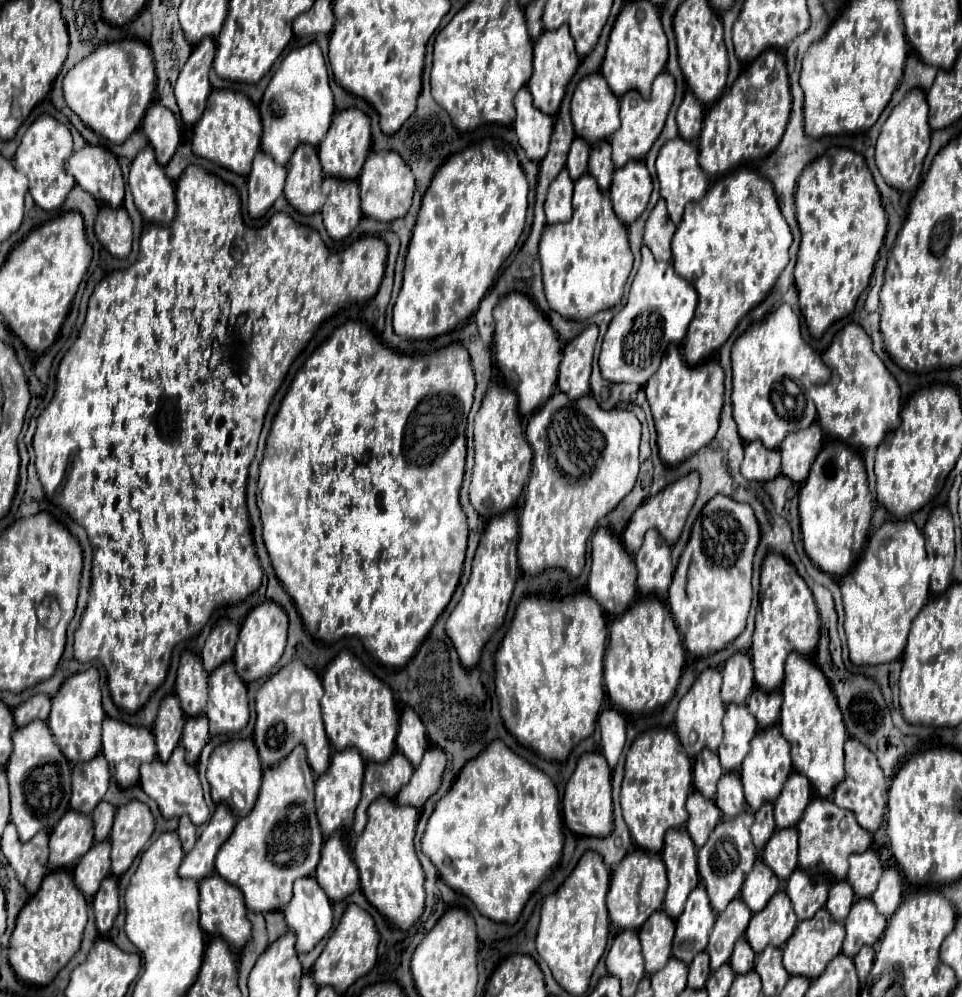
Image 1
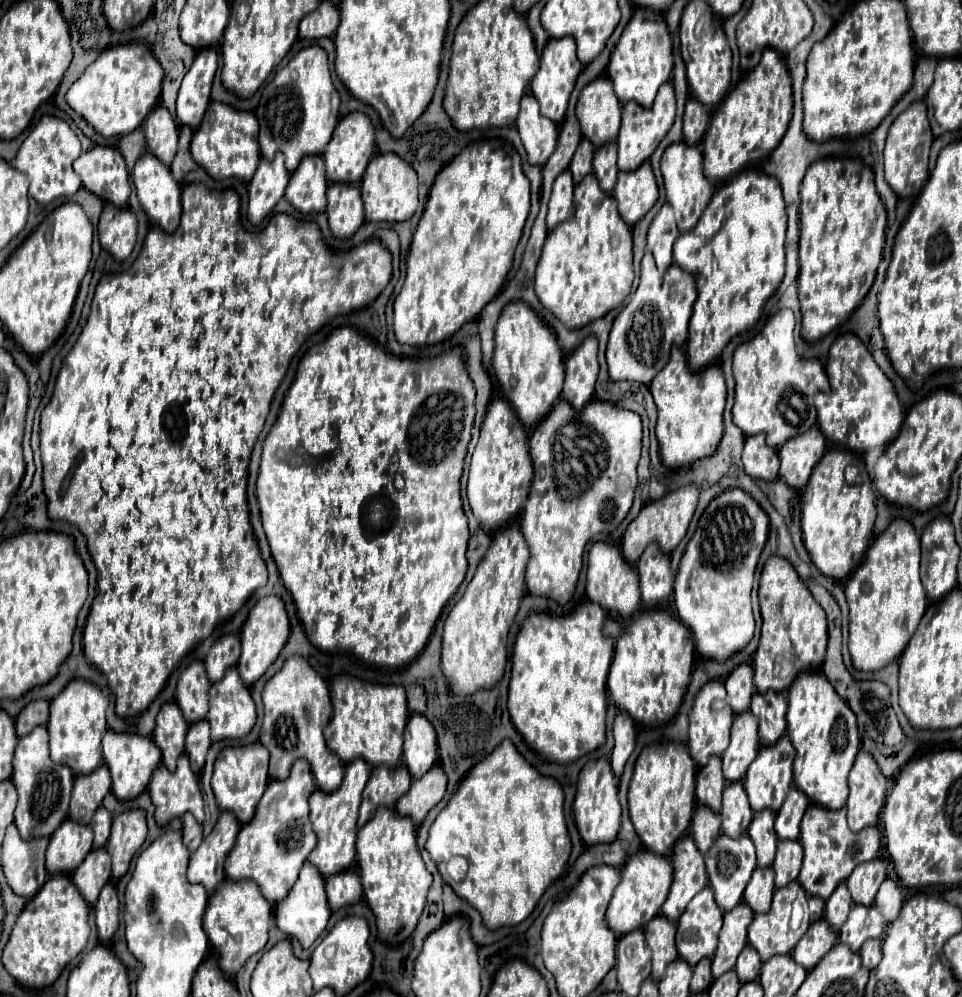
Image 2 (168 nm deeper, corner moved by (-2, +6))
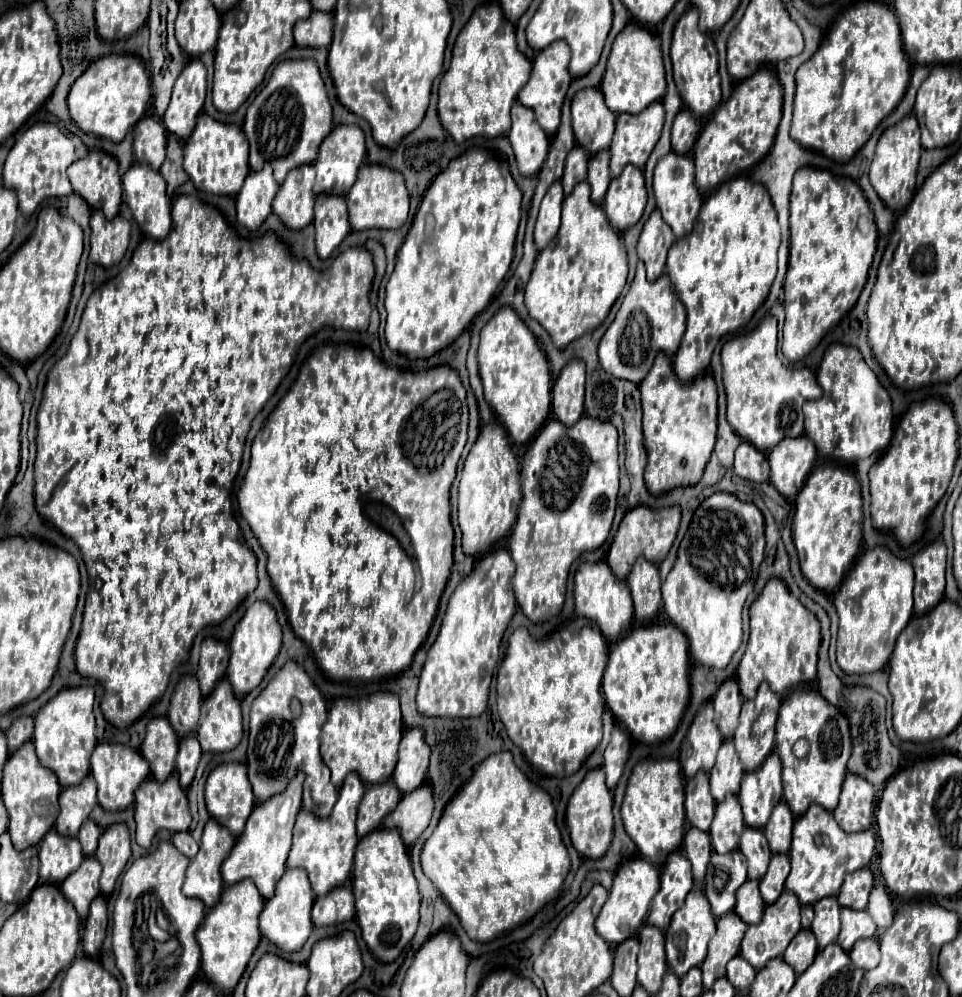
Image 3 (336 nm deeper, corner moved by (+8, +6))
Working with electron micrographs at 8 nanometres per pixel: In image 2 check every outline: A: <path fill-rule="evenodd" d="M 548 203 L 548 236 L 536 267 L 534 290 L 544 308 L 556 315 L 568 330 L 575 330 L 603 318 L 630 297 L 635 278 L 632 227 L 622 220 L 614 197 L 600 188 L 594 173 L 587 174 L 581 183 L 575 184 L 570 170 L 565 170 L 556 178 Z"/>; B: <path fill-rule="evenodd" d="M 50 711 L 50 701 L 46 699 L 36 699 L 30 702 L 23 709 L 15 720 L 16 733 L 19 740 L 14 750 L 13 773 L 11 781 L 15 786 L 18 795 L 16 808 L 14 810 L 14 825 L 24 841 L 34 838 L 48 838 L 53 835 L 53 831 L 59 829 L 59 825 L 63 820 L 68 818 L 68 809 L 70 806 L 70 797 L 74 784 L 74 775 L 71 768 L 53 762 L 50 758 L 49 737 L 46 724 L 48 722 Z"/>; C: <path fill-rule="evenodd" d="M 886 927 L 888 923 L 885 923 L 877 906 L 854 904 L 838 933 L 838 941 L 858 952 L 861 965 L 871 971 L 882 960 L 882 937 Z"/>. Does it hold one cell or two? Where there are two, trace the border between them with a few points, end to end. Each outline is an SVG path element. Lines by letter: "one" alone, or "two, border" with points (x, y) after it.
A: two, border (576, 184), (573, 188), (573, 214), (548, 231)
B: two, border (45, 725), (37, 725), (29, 733), (19, 738)
C: two, border (881, 939), (878, 937), (867, 939), (858, 951)

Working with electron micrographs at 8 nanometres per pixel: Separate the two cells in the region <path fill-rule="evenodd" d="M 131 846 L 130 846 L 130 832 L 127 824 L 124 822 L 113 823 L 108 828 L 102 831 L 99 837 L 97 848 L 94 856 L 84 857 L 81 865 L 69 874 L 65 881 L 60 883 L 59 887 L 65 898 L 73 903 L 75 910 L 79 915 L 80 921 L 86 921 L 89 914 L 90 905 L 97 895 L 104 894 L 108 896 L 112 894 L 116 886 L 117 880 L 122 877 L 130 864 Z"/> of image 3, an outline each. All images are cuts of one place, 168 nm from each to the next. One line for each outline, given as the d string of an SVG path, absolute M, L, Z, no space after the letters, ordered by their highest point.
M124 822L113 823L102 831L94 857L101 863L100 890L104 896L112 894L117 880L130 864L130 832Z
M94 856L84 857L81 865L69 874L59 887L65 898L73 903L79 915L80 921L86 921L90 905L100 890L100 876L102 873L101 863Z

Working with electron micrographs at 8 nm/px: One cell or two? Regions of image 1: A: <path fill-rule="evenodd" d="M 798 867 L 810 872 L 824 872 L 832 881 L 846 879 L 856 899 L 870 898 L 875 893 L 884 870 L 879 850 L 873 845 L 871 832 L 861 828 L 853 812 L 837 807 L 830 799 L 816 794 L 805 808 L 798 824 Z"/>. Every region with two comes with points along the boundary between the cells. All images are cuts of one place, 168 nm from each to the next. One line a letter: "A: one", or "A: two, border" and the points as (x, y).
A: two, border (872, 845), (862, 851), (854, 852), (847, 858), (846, 878)

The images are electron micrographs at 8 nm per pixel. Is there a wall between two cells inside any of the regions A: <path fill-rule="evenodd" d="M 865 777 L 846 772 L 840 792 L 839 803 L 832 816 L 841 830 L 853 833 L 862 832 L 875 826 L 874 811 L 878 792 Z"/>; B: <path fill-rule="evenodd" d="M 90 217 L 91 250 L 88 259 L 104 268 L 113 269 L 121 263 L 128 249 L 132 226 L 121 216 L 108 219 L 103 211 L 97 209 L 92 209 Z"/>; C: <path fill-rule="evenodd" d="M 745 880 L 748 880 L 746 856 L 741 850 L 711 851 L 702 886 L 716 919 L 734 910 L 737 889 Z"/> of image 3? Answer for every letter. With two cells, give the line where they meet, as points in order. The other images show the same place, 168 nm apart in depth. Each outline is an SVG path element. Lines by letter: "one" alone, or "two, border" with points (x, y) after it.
A: one
B: one
C: one

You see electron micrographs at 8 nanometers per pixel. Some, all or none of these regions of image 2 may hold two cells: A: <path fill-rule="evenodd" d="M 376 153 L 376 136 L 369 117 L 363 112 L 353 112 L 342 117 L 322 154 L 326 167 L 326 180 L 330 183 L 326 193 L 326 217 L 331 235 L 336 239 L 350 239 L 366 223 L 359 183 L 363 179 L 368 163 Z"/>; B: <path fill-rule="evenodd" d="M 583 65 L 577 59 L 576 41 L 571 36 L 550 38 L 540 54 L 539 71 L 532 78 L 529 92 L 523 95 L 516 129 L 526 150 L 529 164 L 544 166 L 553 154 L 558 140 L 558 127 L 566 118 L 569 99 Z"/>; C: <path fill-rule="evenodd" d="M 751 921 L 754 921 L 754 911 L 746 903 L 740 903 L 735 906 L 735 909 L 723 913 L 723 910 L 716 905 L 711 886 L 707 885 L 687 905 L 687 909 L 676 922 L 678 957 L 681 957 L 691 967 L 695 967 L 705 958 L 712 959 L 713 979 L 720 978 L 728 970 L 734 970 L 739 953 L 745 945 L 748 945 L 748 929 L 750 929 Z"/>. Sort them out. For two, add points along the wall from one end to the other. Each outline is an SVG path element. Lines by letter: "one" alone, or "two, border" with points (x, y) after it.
A: two, border (330, 183), (355, 183), (358, 185)
B: two, border (528, 92), (539, 104), (539, 111), (558, 126)
C: two, border (724, 913), (718, 936), (712, 959)

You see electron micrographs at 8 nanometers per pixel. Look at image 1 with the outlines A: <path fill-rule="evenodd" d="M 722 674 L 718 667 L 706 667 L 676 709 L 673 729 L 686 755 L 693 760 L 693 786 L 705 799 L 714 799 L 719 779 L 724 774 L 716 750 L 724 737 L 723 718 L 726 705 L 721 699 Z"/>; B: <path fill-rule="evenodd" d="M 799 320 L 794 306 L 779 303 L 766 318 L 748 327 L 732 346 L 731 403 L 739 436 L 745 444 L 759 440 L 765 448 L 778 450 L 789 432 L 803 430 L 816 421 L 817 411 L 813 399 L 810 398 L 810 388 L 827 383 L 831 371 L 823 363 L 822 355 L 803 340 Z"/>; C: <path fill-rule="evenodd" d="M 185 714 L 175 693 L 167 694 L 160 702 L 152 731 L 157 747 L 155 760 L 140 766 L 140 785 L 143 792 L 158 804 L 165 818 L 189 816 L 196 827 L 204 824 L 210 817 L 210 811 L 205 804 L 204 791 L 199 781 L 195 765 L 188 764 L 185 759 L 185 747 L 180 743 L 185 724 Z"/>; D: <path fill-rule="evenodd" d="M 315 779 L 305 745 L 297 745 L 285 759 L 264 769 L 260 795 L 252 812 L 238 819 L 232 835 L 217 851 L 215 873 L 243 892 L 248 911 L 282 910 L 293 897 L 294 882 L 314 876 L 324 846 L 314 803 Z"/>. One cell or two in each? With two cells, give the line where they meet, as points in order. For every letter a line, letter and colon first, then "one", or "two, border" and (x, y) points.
A: two, border (715, 751), (708, 747), (703, 748), (693, 760)
B: one
C: two, border (180, 744), (170, 753), (170, 756), (165, 761), (157, 759)
D: one

